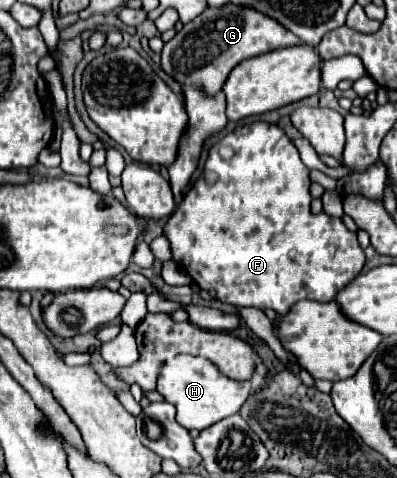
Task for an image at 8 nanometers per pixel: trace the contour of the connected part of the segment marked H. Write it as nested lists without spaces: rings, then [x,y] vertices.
[[[177,355],[171,361],[167,361],[161,367],[159,379],[157,379],[157,391],[165,397],[167,403],[175,405],[177,409],[177,421],[185,429],[197,429],[203,431],[211,427],[213,423],[235,415],[239,407],[245,403],[245,399],[251,393],[249,381],[231,381],[225,375],[217,371],[217,367],[203,359],[193,355]]]

